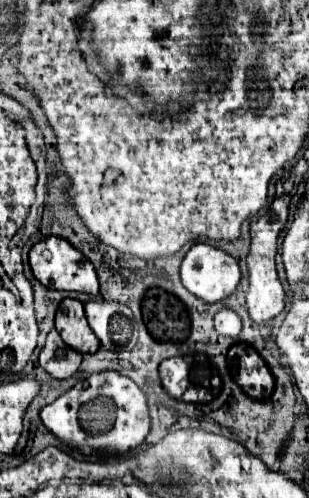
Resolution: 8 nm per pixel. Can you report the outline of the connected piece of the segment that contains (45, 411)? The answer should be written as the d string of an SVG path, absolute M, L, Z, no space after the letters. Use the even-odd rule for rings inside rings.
M116 370L90 374L86 380L78 382L74 388L58 396L52 404L44 406L40 410L40 418L54 436L86 454L96 450L106 450L114 454L126 452L130 448L140 446L150 430L146 394L130 378ZM114 426L116 436L104 436Z

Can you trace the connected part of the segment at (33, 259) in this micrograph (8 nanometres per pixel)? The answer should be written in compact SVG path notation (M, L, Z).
M48 236L40 242L36 242L30 250L30 266L34 272L34 278L42 282L46 288L54 290L72 290L72 292L86 292L86 294L98 294L98 276L92 266L92 262L80 254L70 242L58 236Z

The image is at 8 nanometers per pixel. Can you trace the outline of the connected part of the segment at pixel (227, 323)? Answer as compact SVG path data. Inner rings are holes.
M222 308L222 310L218 310L216 316L214 316L214 326L216 326L216 330L218 330L220 334L234 336L234 338L236 338L236 336L240 334L240 330L242 330L242 320L240 320L240 316L238 316L234 310Z

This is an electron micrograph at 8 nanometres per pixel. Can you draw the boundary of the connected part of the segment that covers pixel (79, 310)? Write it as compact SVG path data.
M66 298L60 302L56 312L56 330L62 340L80 354L94 354L100 348L100 340L92 334L84 316L84 306L78 300Z

